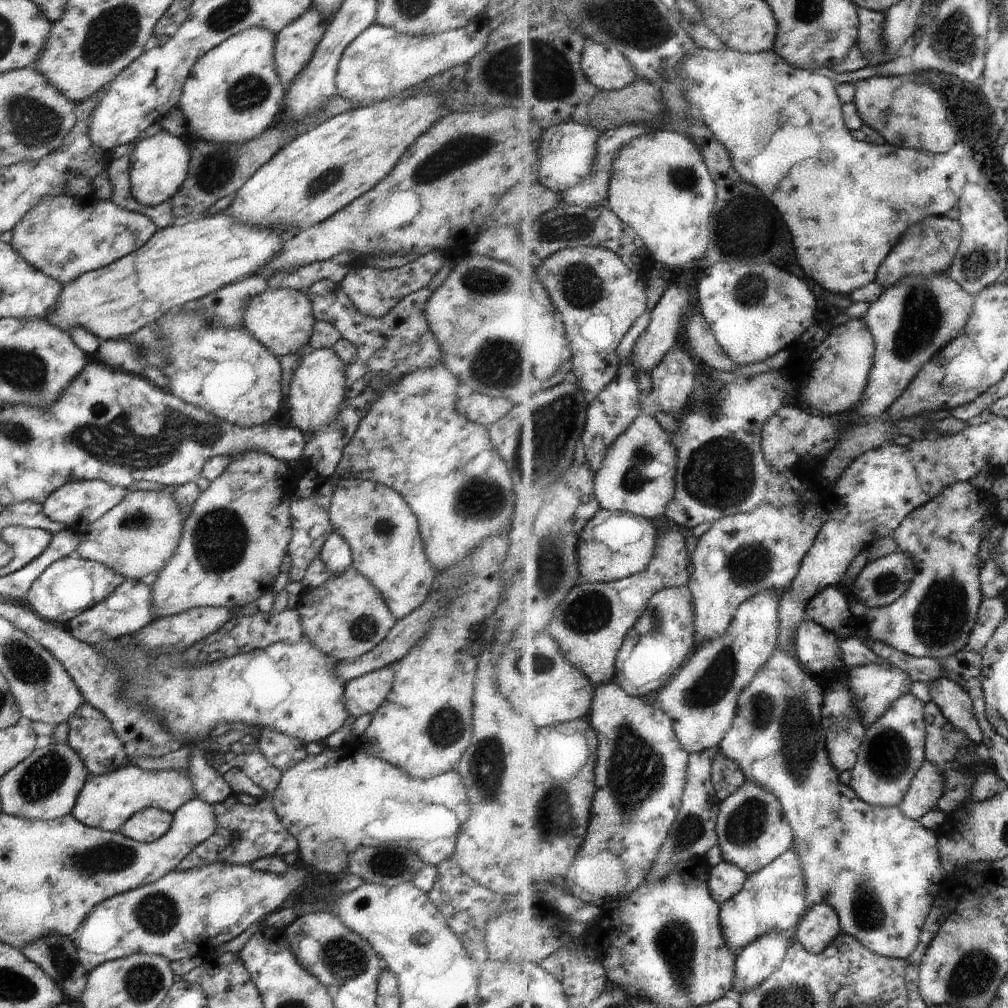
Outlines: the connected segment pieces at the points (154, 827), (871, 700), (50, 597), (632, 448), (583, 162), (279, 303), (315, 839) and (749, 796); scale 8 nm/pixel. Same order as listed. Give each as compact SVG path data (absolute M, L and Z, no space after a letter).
M149 808L132 815L119 831L132 840L151 843L169 831L172 821L172 813Z
M891 661L882 663L870 663L866 666L854 667L850 671L850 684L857 698L855 703L864 713L864 724L873 726L878 723L899 699L910 693L912 677L908 669L901 669Z
M73 555L54 561L46 568L34 580L24 599L30 604L28 608L40 618L50 622L67 623L83 610L88 610L106 600L124 581L125 578L120 573L114 572L104 564Z
M644 412L610 449L604 468L595 479L596 496L604 509L634 513L649 519L664 516L668 504L677 495L680 461L674 437L662 428L655 415Z
M587 124L552 125L544 134L544 146L540 159L540 182L554 192L563 193L575 187L580 181L585 181L592 167L595 166L600 137L603 132Z
M263 288L260 294L249 299L243 314L244 328L278 358L286 354L311 353L314 350L311 345L312 329L316 321L311 300L304 293L292 289Z
M346 747L323 750L317 755L307 754L304 757L304 760L301 760L298 764L292 765L292 768L287 768L282 773L280 782L271 796L271 805L273 811L278 815L280 822L284 825L284 828L296 839L296 842L298 843L297 851L299 852L299 858L302 859L302 862L310 870L311 868L314 868L316 872L322 872L322 874L338 874L338 872L344 871L347 868L347 856L349 853L356 852L356 849L360 848L360 845L368 846L375 843L410 847L421 856L424 864L437 865L448 857L452 857L455 853L455 844L460 824L468 818L469 812L471 811L466 787L462 784L461 776L455 770L436 775L435 777L426 780L412 778L403 770L392 766L385 760L373 757L362 750L359 752L350 752L349 754Z
M748 780L740 791L720 803L719 837L724 860L740 865L749 875L766 868L795 847L795 829L776 793Z

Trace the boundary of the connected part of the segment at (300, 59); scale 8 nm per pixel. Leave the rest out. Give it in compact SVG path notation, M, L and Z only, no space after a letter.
M312 4L300 18L285 26L275 36L274 62L282 86L290 85L297 74L305 69L328 22Z

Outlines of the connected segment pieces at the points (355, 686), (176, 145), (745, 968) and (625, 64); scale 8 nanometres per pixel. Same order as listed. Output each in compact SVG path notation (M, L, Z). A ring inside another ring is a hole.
M386 667L344 684L346 714L358 718L368 712L375 712L391 691L393 675L392 667Z
M164 130L158 134L142 139L133 147L129 155L129 174L132 196L145 207L155 207L166 202L178 192L180 185L186 180L190 153L188 137L175 137Z
M774 931L771 932L770 935L763 936L762 939L752 943L738 954L735 988L733 993L736 1000L740 1000L739 992L745 991L747 993L748 991L759 989L761 984L766 983L779 968L783 967L793 941L793 934Z
M590 42L583 63L589 79L601 89L615 91L640 80L635 66L616 47Z

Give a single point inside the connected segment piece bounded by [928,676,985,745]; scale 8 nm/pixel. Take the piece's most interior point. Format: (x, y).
(957, 704)

